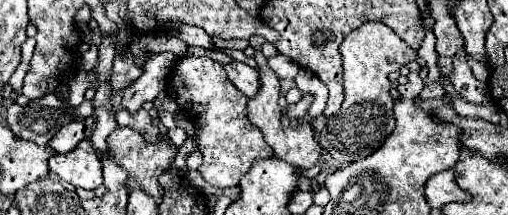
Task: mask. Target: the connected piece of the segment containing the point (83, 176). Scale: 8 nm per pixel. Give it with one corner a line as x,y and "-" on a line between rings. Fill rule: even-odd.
82,141
74,151
54,155
48,161
50,171
60,175
64,181
82,189
96,189
104,183
102,163
90,141

